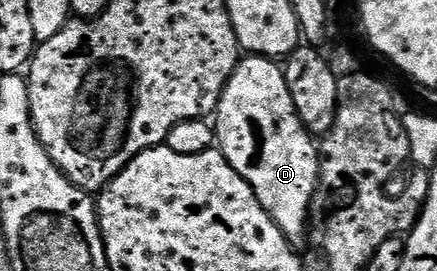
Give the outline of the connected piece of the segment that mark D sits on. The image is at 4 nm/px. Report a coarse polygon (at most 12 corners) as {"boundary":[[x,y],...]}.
{"boundary":[[246,55],[216,145],[290,244],[320,149],[273,57]]}

